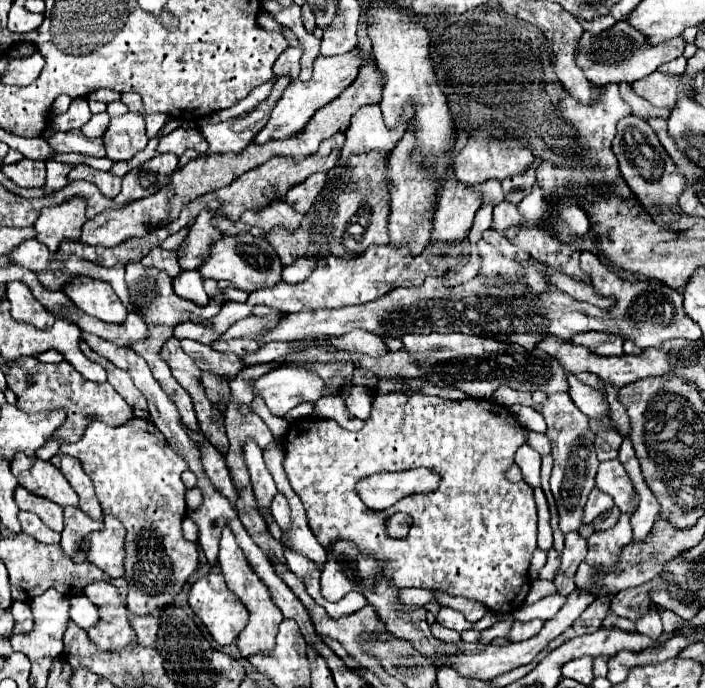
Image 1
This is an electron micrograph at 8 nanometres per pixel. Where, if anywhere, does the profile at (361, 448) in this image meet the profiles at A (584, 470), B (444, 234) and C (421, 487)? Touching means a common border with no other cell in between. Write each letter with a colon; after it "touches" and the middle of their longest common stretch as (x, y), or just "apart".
A: touches (499, 404)
B: apart
C: touches (401, 497)

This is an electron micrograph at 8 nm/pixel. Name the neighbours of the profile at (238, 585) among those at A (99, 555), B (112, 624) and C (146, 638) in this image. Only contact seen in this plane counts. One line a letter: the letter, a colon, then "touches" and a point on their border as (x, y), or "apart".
A: apart
B: apart
C: apart

